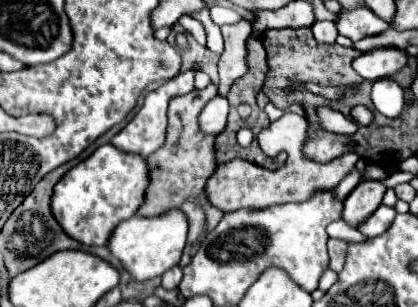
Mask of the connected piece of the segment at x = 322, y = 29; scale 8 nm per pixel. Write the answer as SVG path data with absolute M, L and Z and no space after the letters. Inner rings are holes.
M315 22L311 30L313 30L315 40L321 44L333 44L337 38L337 28L333 22Z

